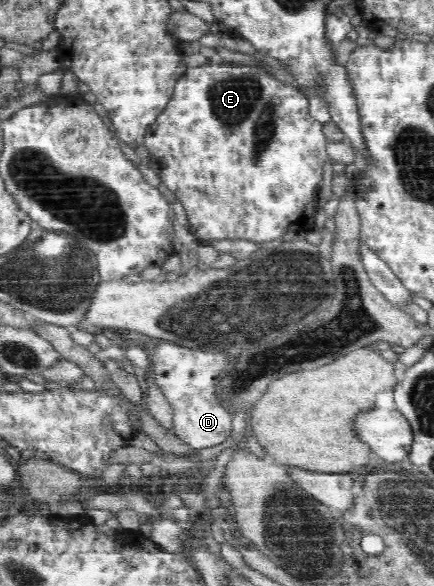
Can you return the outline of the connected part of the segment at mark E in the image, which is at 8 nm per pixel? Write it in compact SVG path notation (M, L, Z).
M208 62L203 66L188 68L182 78L178 78L172 98L167 102L166 108L148 126L143 137L143 145L161 164L161 175L159 175L161 182L164 182L168 190L174 192L175 198L181 202L190 224L190 231L195 234L197 240L207 243L213 240L237 238L256 241L256 243L264 245L279 242L288 230L307 233L316 229L314 215L319 208L318 202L316 202L317 189L318 184L322 182L322 168L328 159L326 142L323 125L310 115L309 99L305 93L296 87L278 81L258 66L226 62L224 64Z

